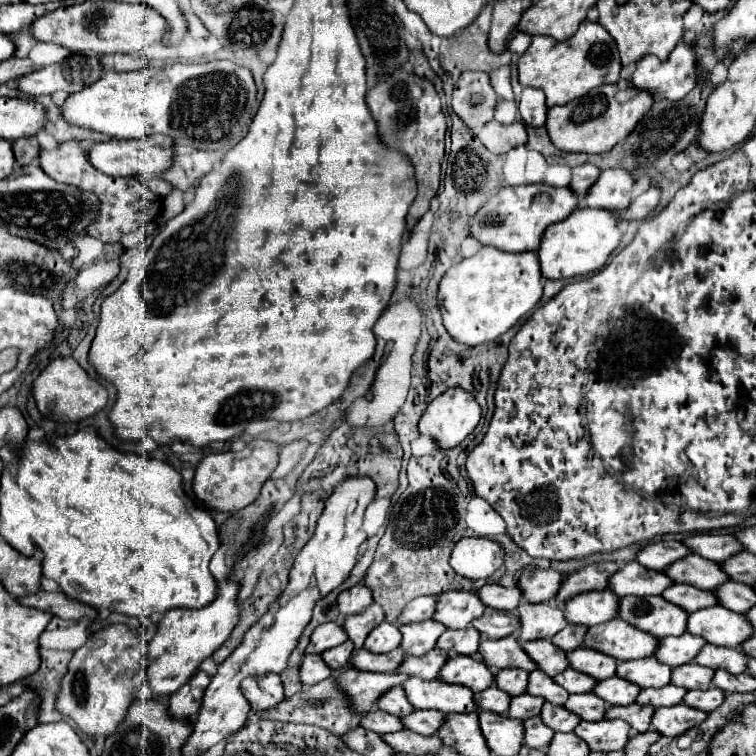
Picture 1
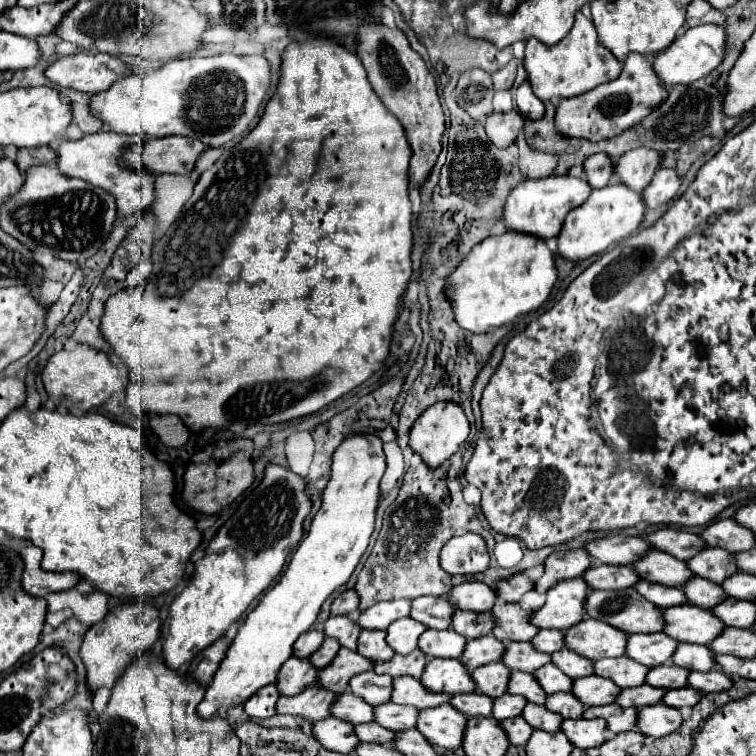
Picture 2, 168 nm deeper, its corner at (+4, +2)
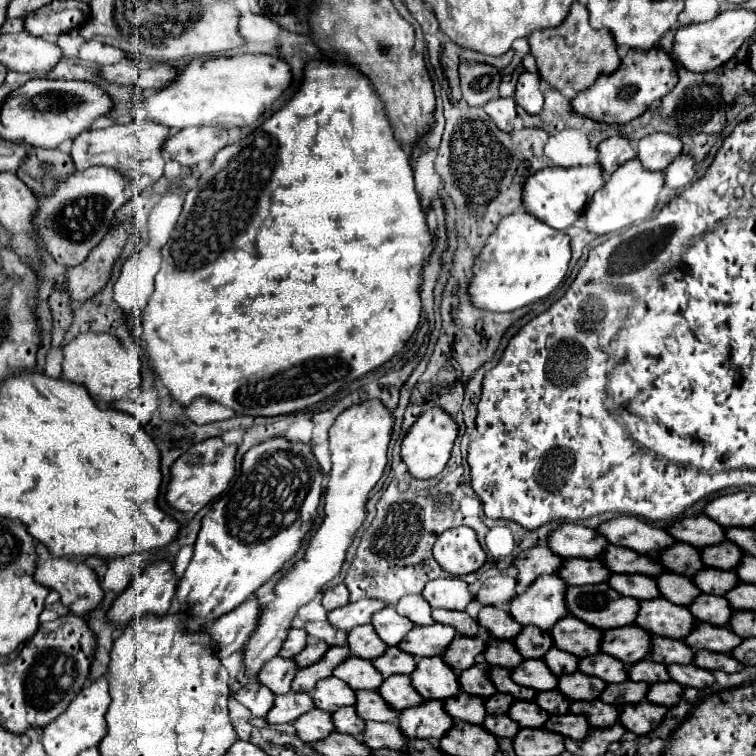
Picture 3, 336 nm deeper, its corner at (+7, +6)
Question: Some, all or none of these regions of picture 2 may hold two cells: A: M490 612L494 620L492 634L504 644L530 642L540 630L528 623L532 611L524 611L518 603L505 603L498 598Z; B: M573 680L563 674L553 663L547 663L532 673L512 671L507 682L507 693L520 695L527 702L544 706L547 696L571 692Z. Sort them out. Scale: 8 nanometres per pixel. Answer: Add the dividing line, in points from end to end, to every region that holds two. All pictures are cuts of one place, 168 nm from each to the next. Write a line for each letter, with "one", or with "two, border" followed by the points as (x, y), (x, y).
A: one
B: two, border (532, 674), (535, 681), (547, 695)

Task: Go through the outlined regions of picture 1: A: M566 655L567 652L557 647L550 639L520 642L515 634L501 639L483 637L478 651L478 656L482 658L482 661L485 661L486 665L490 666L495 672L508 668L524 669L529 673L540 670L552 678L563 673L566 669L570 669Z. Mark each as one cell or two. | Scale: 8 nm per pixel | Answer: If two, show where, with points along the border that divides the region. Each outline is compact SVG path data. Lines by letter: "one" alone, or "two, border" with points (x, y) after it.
A: two, border (522, 642), (522, 649), (539, 669)

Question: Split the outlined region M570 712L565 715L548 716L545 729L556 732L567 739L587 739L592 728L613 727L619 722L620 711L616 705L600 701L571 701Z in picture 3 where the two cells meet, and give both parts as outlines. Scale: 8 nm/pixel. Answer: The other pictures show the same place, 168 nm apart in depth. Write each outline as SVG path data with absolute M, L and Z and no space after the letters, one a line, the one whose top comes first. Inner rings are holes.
M600 698L592 701L571 701L569 710L577 715L585 715L593 728L613 727L619 722L619 708L600 701Z
M572 712L565 713L565 715L548 716L544 727L575 741L587 739L589 731L593 728L585 715L577 715Z

